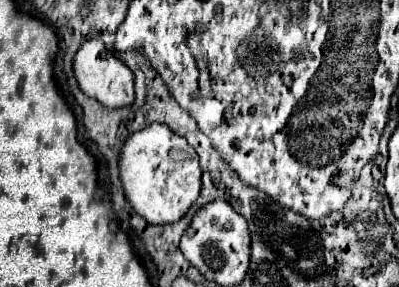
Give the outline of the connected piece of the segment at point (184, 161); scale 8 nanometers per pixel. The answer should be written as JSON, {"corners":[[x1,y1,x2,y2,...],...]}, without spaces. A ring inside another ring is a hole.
{"corners":[[151,123,131,133,119,149,119,177,131,207,149,223,173,223,199,197,201,165,195,149,163,123]]}

